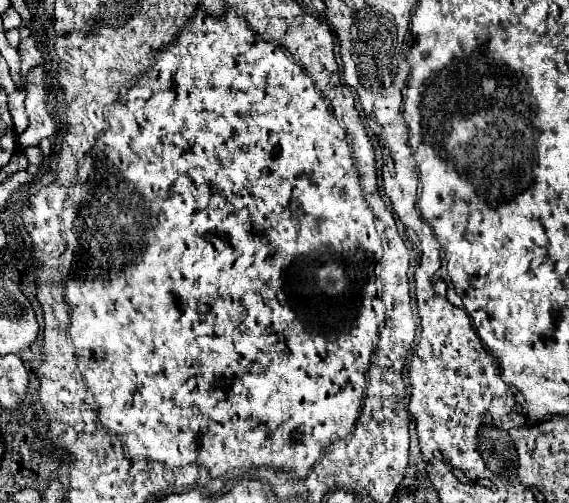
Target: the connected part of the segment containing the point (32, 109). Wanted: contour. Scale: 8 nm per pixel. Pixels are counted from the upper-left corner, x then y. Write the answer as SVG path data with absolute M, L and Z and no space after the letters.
M32 67L26 75L26 115L28 115L28 127L20 135L20 145L38 145L40 139L52 137L58 131L58 121L50 115L48 109L48 91L46 91L46 79L44 69Z

